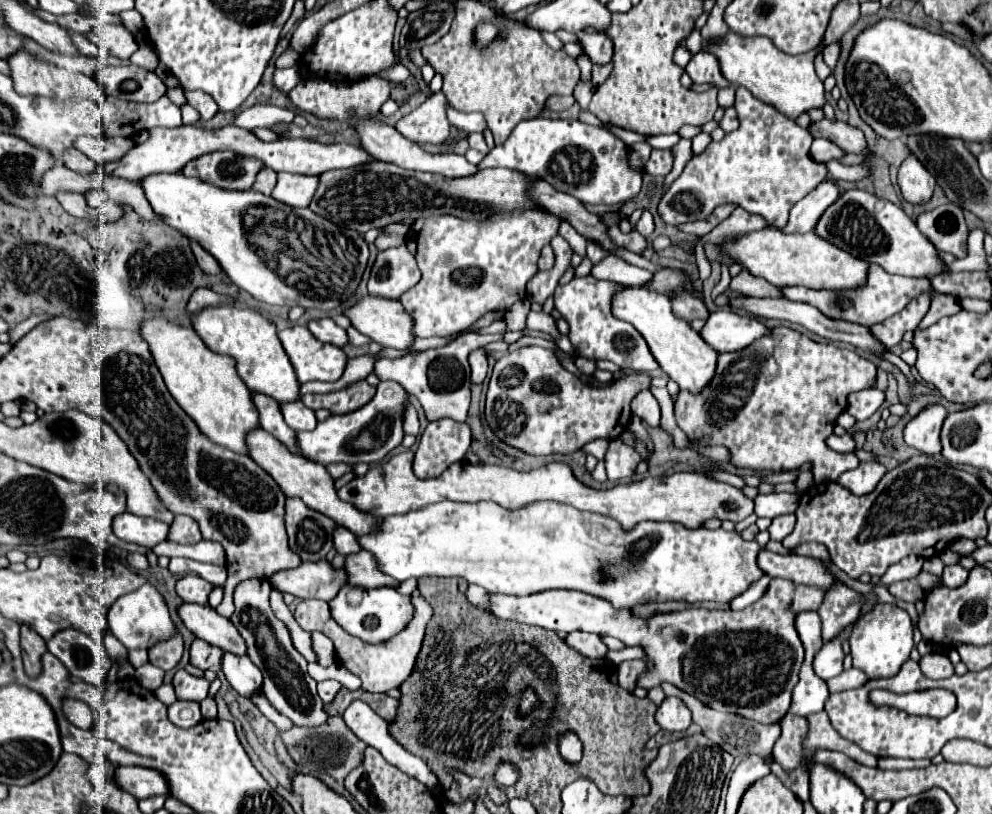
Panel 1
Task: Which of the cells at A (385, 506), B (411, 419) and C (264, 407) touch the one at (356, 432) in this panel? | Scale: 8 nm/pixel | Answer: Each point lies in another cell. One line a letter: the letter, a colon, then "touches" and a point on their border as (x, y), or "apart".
A: touches (381, 461)
B: touches (402, 418)
C: touches (296, 444)

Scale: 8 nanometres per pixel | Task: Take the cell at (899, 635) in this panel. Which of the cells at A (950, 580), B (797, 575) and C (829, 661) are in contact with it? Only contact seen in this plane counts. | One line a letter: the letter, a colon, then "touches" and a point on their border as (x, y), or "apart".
A: apart
B: apart
C: touches (851, 631)

